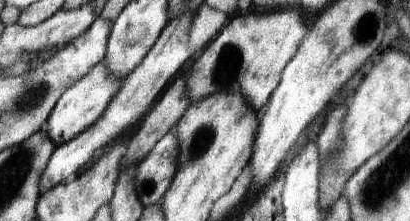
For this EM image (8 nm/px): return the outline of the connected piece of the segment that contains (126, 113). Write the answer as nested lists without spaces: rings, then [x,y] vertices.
[[[193,16],[171,17],[167,27],[156,41],[155,47],[148,52],[139,67],[124,79],[120,91],[113,96],[104,111],[104,115],[91,128],[81,132],[71,142],[56,146],[55,154],[48,161],[47,169],[45,169],[39,181],[41,194],[48,192],[51,188],[55,188],[56,185],[67,182],[67,179],[69,179],[69,182],[71,179],[75,179],[80,174],[79,171],[81,169],[85,169],[87,165],[95,163],[95,153],[101,155],[105,147],[109,147],[125,131],[129,131],[133,125],[137,125],[141,121],[143,113],[147,113],[151,103],[157,101],[163,93],[163,87],[167,87],[167,83],[171,83],[171,79],[179,73],[179,69],[194,54],[188,48],[193,20]]]

